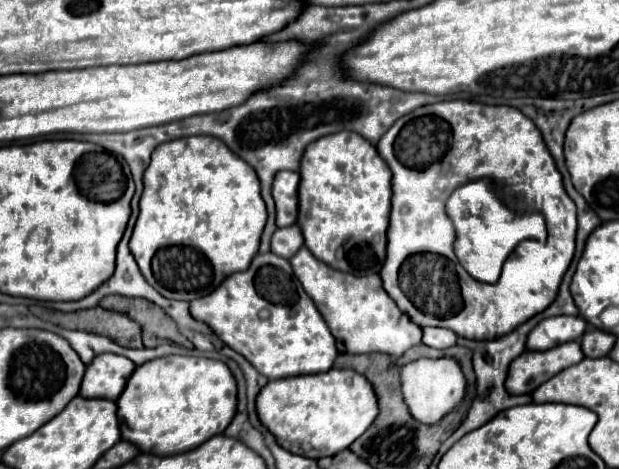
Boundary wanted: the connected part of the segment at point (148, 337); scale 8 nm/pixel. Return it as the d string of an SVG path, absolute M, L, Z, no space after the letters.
M109 295L99 305L105 309L125 313L133 321L137 321L143 327L143 343L145 345L151 345L157 339L167 339L167 341L173 341L187 349L193 349L193 343L187 337L179 335L175 321L171 317L167 317L161 307L149 305L145 299L127 299L121 295Z

